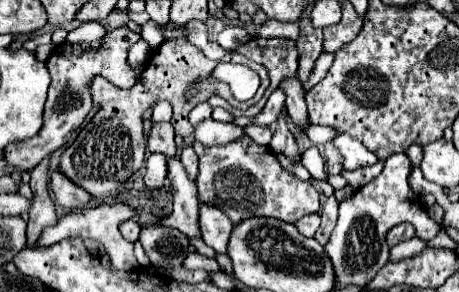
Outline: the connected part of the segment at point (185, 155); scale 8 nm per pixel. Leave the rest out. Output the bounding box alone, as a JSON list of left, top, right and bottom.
[181,146,197,180]

